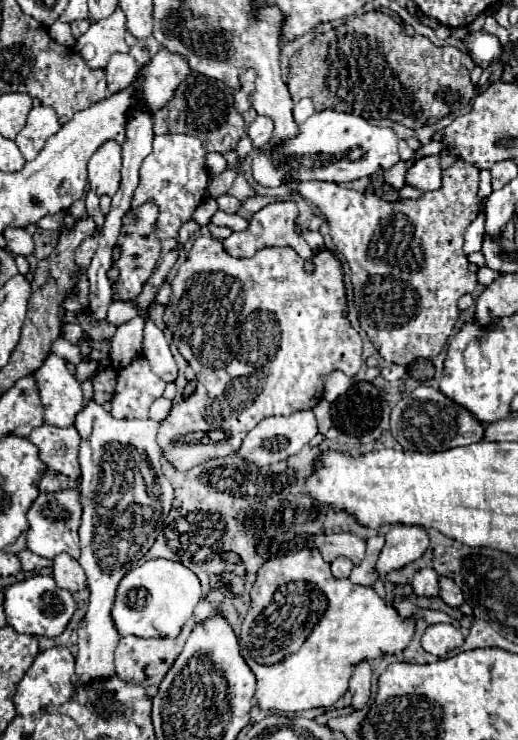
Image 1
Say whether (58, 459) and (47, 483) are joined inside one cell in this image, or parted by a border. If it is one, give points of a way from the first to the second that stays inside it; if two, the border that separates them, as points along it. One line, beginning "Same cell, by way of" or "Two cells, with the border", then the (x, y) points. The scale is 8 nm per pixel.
Two cells, with the border (48, 469), (52, 470), (52, 472), (56, 472), (56, 474), (63, 474), (66, 478), (74, 479), (76, 482), (79, 482)

